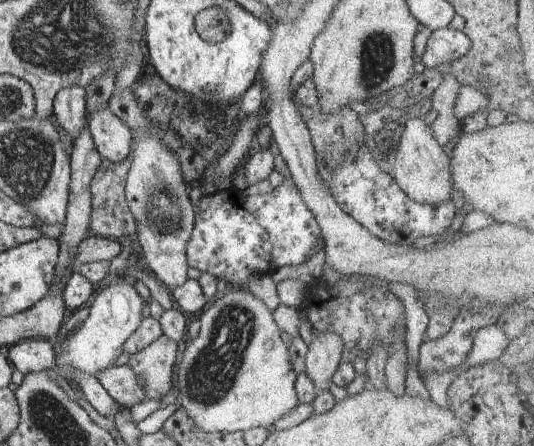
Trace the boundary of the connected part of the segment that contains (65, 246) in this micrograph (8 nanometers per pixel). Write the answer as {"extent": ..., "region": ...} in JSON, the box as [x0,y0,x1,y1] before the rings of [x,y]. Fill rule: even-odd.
{"extent":[55,125,102,290],"region":[[[88,125],[82,129],[80,135],[73,143],[73,149],[71,150],[71,179],[69,184],[69,195],[67,202],[67,213],[66,219],[64,221],[64,228],[61,236],[55,242],[59,247],[59,257],[56,267],[55,279],[56,285],[60,289],[64,290],[66,283],[69,281],[73,272],[72,265],[74,265],[74,255],[76,255],[76,247],[82,243],[84,239],[87,239],[90,235],[90,222],[91,222],[91,212],[93,208],[91,207],[91,182],[92,177],[96,174],[98,170],[99,163],[102,160],[101,156],[97,153],[96,145],[92,140],[92,135],[90,134],[90,129]]]}

